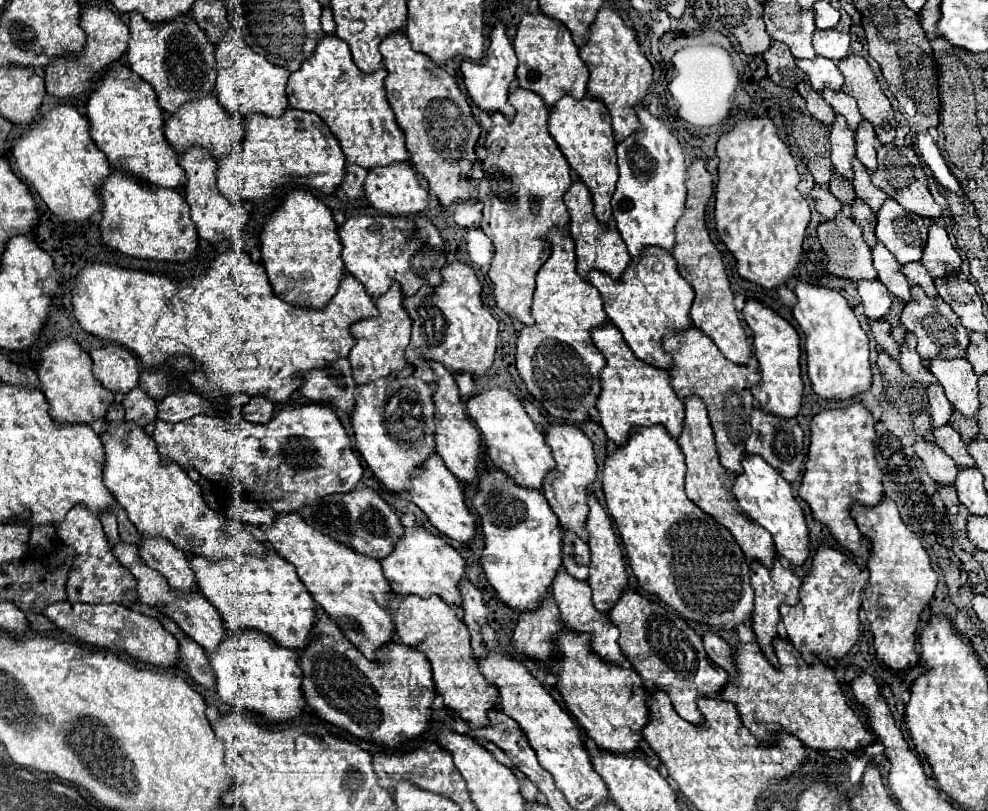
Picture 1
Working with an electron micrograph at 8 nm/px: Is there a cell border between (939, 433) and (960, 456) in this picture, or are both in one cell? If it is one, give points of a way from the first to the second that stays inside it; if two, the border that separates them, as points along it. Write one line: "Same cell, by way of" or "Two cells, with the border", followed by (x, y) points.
Same cell, by way of (946, 444)

